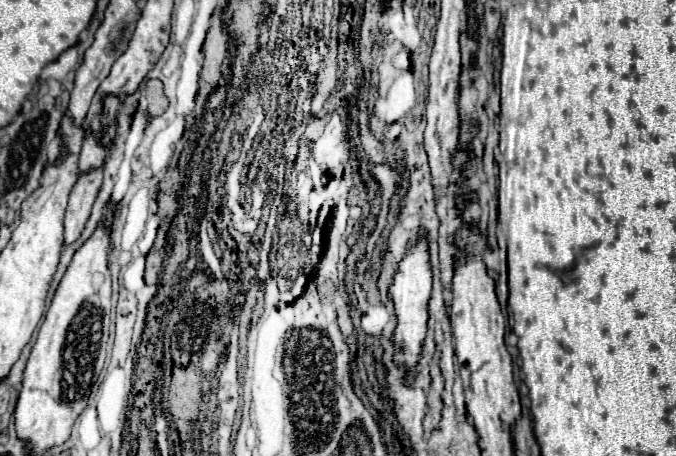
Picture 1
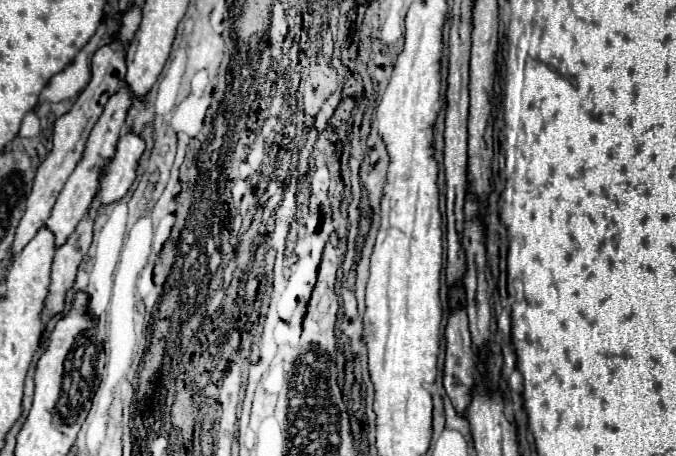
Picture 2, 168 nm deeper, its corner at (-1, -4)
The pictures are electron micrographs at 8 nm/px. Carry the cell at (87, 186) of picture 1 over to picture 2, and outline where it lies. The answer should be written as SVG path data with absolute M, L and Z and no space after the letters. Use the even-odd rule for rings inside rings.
M89 210L85 218L79 222L75 234L71 234L71 238L55 252L55 260L51 266L49 294L47 294L45 308L43 308L45 320L51 320L53 316L61 314L65 308L65 296L73 288L77 268L91 246L93 220L95 218L91 218L91 210Z

